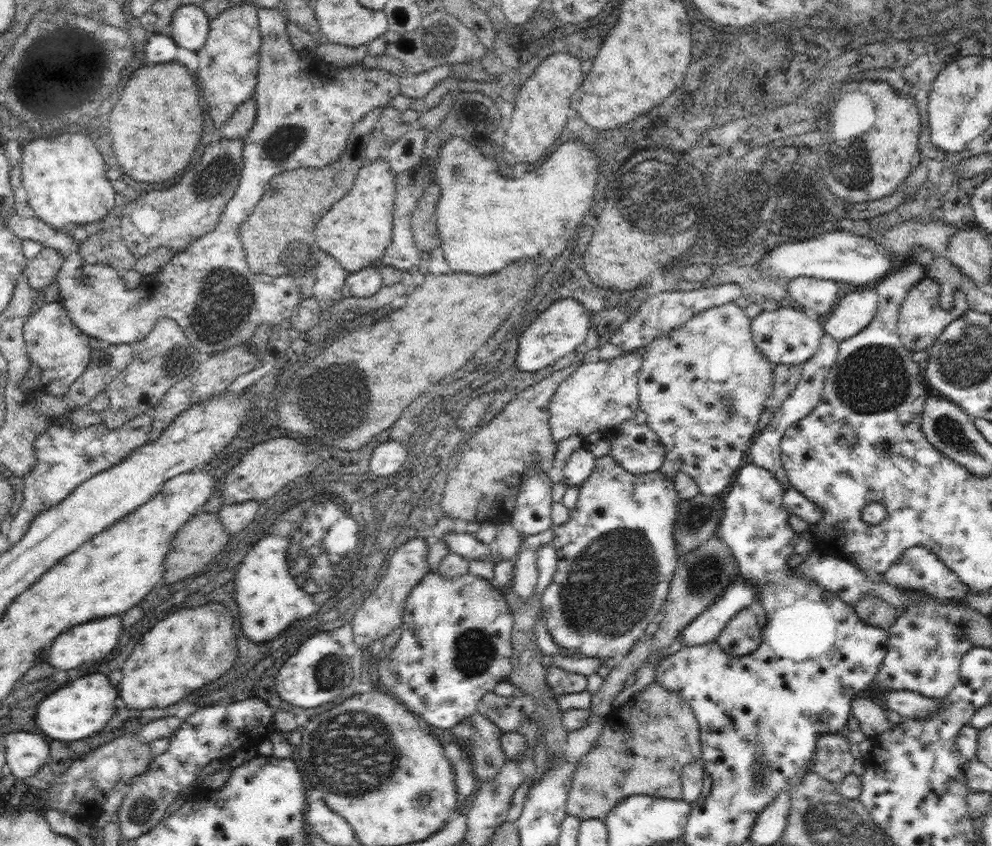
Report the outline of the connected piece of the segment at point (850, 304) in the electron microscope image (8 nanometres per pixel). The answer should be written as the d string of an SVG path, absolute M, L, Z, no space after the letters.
M858 290L839 297L823 329L839 343L866 328L877 313L877 292Z

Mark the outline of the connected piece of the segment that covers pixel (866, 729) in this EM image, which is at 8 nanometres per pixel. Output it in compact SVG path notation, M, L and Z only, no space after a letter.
M858 698L851 709L852 717L860 721L860 730L867 738L873 739L875 735L894 729L895 724L888 720L884 706L879 706L868 698Z

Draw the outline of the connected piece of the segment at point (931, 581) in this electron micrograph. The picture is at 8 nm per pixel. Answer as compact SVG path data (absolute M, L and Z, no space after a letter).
M922 545L903 551L882 575L884 581L897 586L897 588L922 590L932 596L939 596L942 600L946 598L960 601L970 591L970 587L967 587L953 570L950 570L934 552Z

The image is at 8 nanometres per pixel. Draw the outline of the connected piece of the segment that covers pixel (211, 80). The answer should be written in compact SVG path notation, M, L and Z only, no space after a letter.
M252 1L238 4L220 13L216 18L209 21L210 32L204 46L197 51L199 60L198 78L202 82L202 90L210 108L210 116L214 120L216 128L222 128L236 112L238 105L247 104L251 101L257 85L259 71L259 48L261 47L261 32L256 5Z

